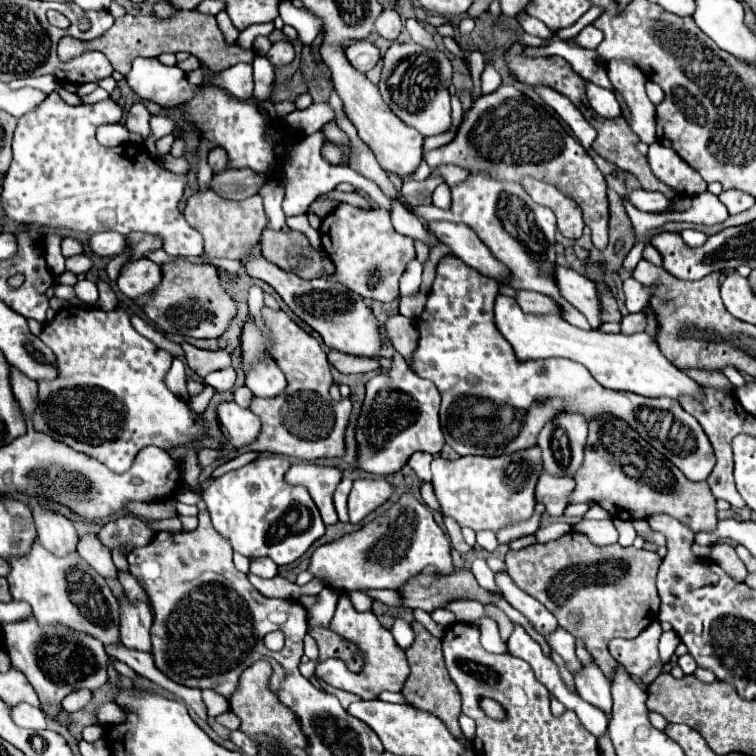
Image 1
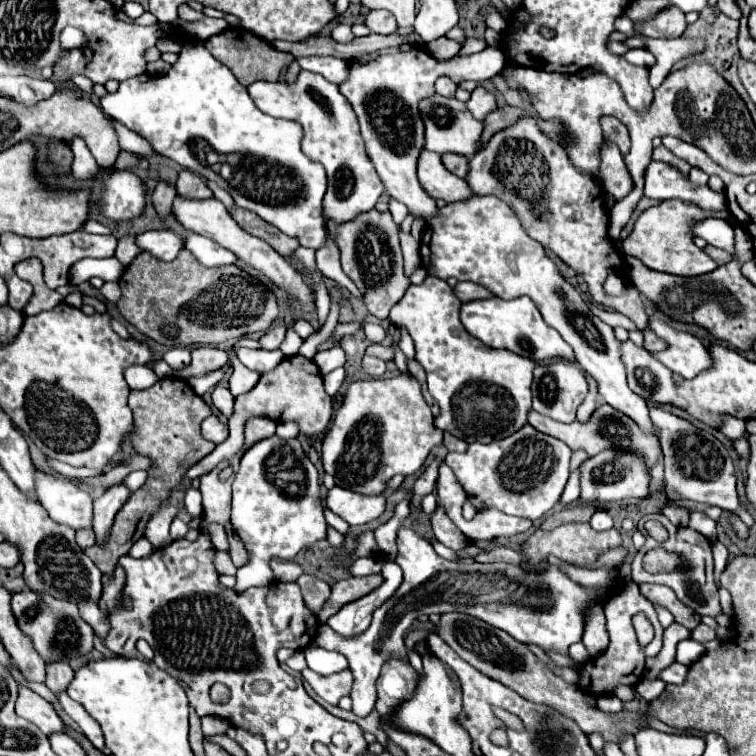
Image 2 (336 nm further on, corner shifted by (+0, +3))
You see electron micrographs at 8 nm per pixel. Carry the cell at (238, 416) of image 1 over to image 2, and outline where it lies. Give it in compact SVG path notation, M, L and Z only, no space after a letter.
M215 387L215 391L211 393L211 399L213 399L213 405L215 405L225 417L231 417L231 415L233 415L235 397L229 393L229 389L225 389L225 387Z

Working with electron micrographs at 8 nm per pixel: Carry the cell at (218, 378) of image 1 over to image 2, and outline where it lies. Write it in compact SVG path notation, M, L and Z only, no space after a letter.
M279 325L279 327L271 327L261 339L259 339L259 345L261 345L261 349L273 350L279 349L279 345L281 345L281 341L283 341L283 337L285 337L285 325Z

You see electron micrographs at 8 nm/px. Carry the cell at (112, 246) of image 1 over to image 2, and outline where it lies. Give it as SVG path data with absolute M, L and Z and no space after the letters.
M169 229L139 233L135 237L135 243L137 243L137 247L141 247L143 251L151 253L153 257L157 257L161 261L175 259L177 253L183 249L183 237Z

